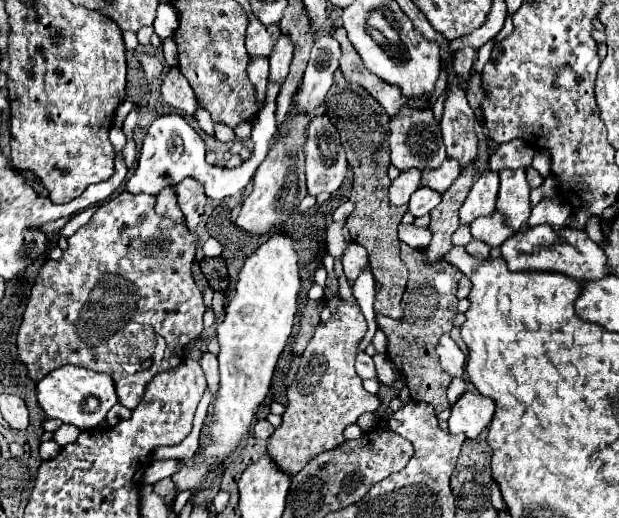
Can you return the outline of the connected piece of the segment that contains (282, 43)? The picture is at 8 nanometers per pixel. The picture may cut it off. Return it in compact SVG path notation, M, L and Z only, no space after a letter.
M282 34L276 44L274 44L274 50L272 54L268 56L270 60L270 80L276 80L278 84L284 82L286 74L288 74L288 68L290 68L290 62L292 62L292 42L286 34Z

